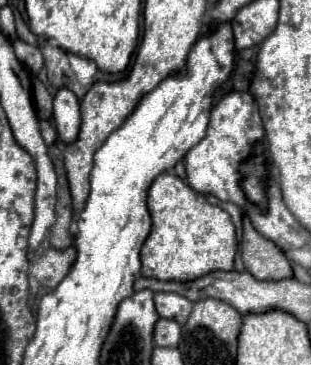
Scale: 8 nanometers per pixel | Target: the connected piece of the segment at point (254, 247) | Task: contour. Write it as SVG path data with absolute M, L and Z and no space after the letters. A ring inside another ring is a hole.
M243 213L243 241L239 245L245 269L261 281L293 279L293 267L287 255L271 239L263 237Z

